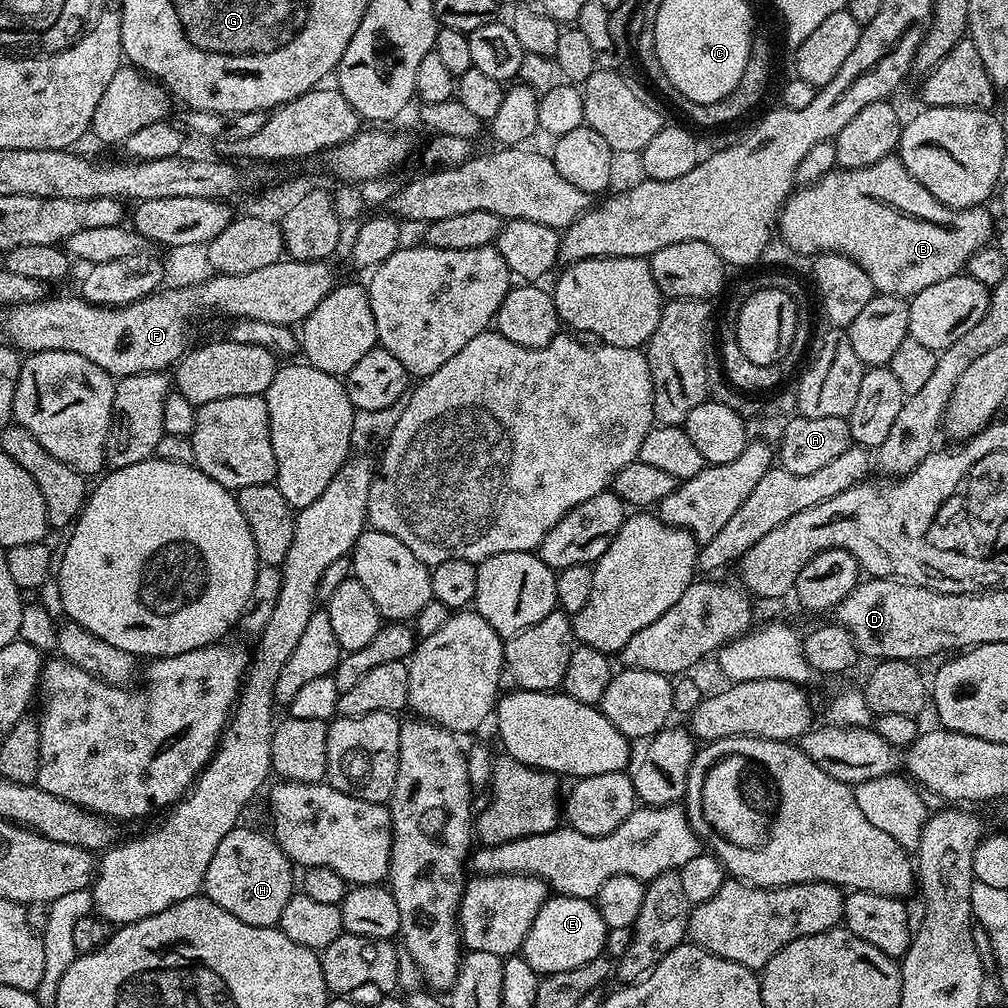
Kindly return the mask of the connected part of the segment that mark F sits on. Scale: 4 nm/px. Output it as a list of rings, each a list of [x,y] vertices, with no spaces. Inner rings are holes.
[[[281,258],[270,266],[250,270],[250,274],[212,274],[200,285],[165,287],[161,296],[143,296],[119,308],[101,308],[76,294],[53,295],[36,304],[15,305],[8,316],[7,339],[24,354],[46,350],[82,354],[82,358],[94,362],[94,366],[102,366],[102,370],[114,378],[163,372],[184,355],[189,343],[188,323],[199,316],[299,325],[337,283],[338,277],[332,273],[330,265],[322,260]]]

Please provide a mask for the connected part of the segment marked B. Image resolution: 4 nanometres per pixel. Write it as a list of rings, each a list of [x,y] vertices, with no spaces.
[[[893,154],[874,162],[870,166],[862,166],[861,168],[837,167],[835,170],[827,172],[822,178],[818,178],[818,182],[797,187],[792,195],[784,201],[782,211],[778,217],[778,232],[779,235],[780,232],[784,235],[785,242],[794,251],[801,252],[802,255],[808,256],[807,258],[815,258],[826,252],[836,252],[839,256],[850,258],[855,264],[862,266],[862,270],[866,270],[872,287],[877,293],[886,296],[911,298],[917,296],[922,290],[926,290],[926,286],[934,286],[934,282],[942,282],[942,278],[961,275],[968,267],[970,254],[974,254],[979,248],[985,247],[991,241],[988,240],[991,236],[993,239],[992,216],[986,209],[987,207],[984,206],[978,208],[951,208],[942,202],[938,202],[938,198],[934,198],[934,194],[930,194],[930,190],[926,190],[926,186],[922,186],[922,182],[918,182],[918,178],[914,178],[914,174],[910,174],[910,170],[906,170],[906,166],[900,161],[899,155]]]

